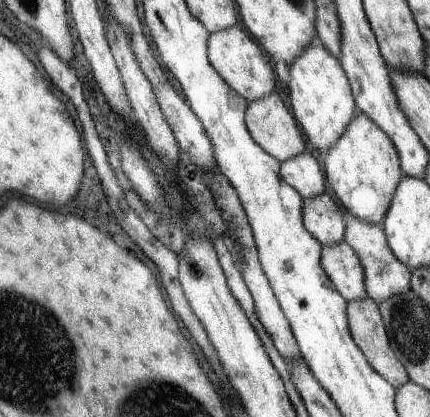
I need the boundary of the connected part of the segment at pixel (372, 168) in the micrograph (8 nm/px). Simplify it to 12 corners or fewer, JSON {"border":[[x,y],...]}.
{"border":[[362,113],[321,156],[330,192],[378,225],[404,178]]}

